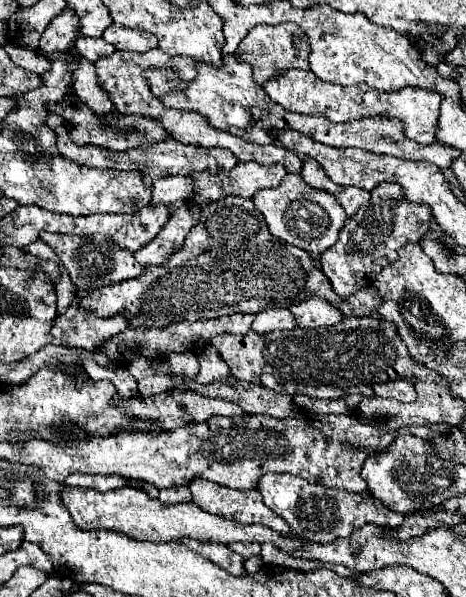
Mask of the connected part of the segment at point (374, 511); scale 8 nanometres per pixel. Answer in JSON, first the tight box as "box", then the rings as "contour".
{"box":[258,473,404,543],"contour":[[[268,473],[260,479],[258,491],[264,495],[264,503],[278,513],[294,533],[302,535],[308,541],[330,543],[336,537],[350,537],[352,529],[362,527],[364,523],[376,523],[396,529],[402,525],[404,515],[390,513],[382,505],[382,501],[374,501],[372,493],[350,493],[342,489],[326,489],[316,483],[308,483],[296,475],[282,475],[282,473]]]}

